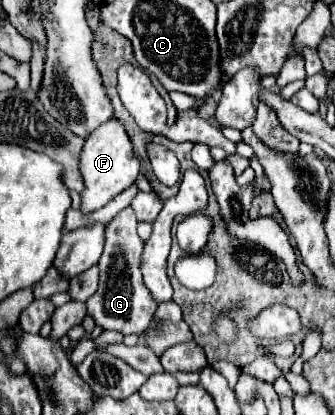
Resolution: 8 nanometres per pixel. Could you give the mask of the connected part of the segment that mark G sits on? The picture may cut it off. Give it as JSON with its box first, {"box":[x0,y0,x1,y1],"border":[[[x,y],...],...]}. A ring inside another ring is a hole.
{"box":[88,208,156,336],"border":[[[132,208],[116,214],[112,224],[106,226],[106,246],[100,256],[100,286],[92,298],[88,298],[88,316],[104,330],[118,330],[124,336],[146,332],[154,312],[156,302],[144,286],[144,278],[140,274],[140,254],[144,242],[136,234],[136,218]]]}

